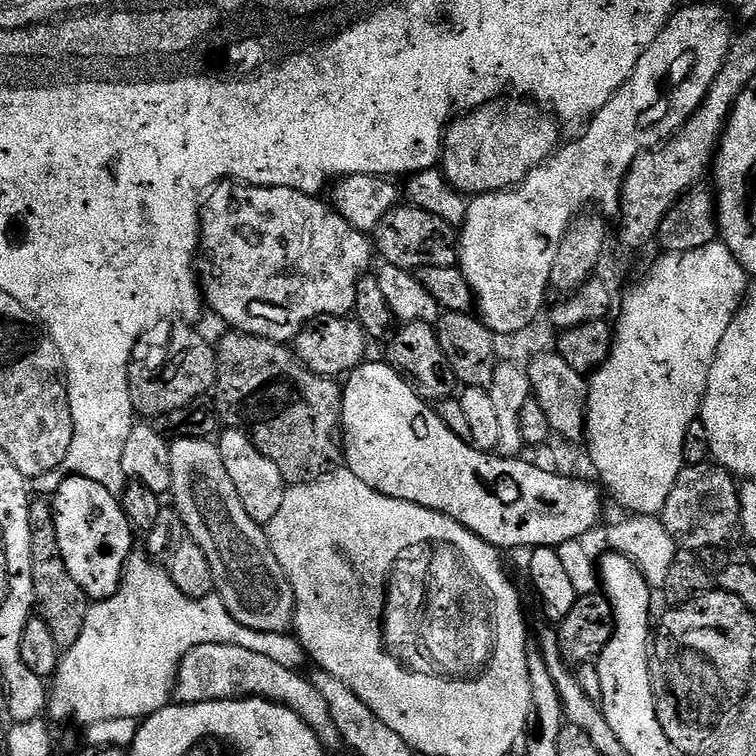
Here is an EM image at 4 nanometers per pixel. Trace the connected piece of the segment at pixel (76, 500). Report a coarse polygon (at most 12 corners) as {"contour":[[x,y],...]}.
{"contour":[[68,476],[51,501],[70,578],[120,588],[132,523],[106,486]]}

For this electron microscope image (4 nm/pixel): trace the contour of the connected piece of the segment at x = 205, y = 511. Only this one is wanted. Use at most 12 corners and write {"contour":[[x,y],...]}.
{"contour":[[173,439],[171,503],[242,626],[288,632],[290,578],[211,439]]}

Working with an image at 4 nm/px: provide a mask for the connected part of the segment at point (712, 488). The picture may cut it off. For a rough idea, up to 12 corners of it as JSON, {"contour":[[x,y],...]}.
{"contour":[[715,462],[678,474],[662,519],[684,550],[725,547],[740,489]]}

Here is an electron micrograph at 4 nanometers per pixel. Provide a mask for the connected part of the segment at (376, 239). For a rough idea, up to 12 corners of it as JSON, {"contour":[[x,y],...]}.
{"contour":[[409,204],[372,233],[385,263],[455,267],[456,230]]}

